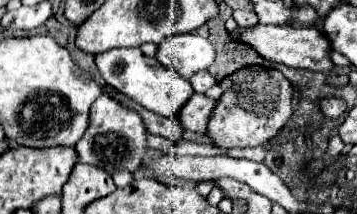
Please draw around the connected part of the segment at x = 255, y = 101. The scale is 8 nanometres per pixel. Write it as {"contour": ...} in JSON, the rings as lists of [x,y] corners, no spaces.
{"contour":[[[244,67],[220,81],[224,93],[216,103],[210,123],[208,137],[218,147],[248,147],[262,145],[286,125],[292,113],[292,83],[274,69]]]}

